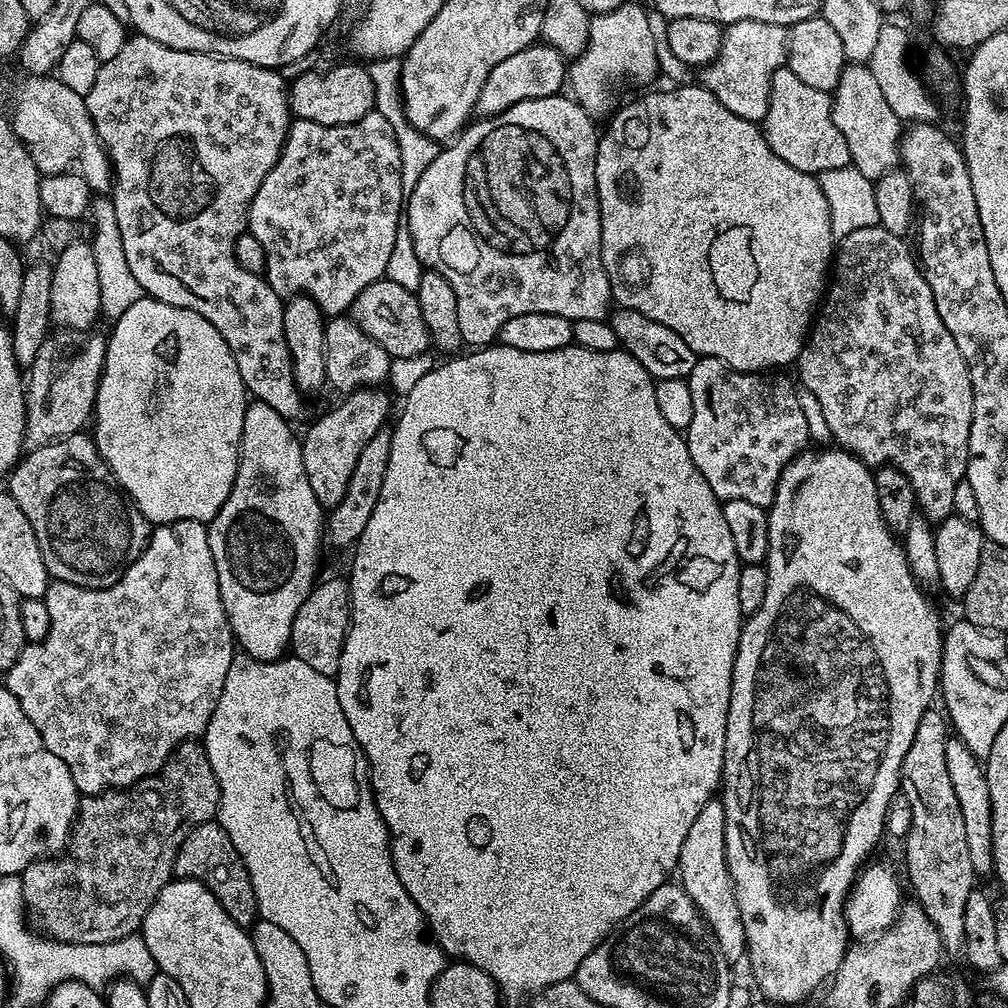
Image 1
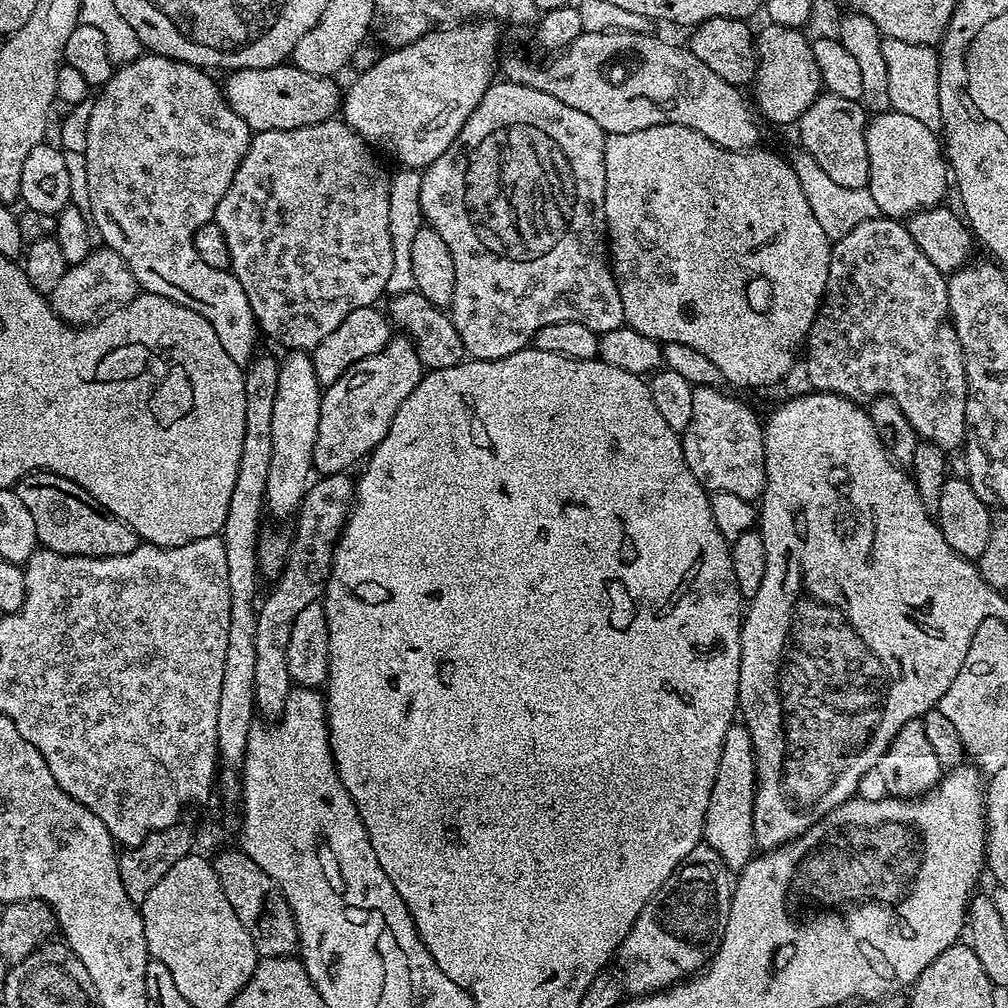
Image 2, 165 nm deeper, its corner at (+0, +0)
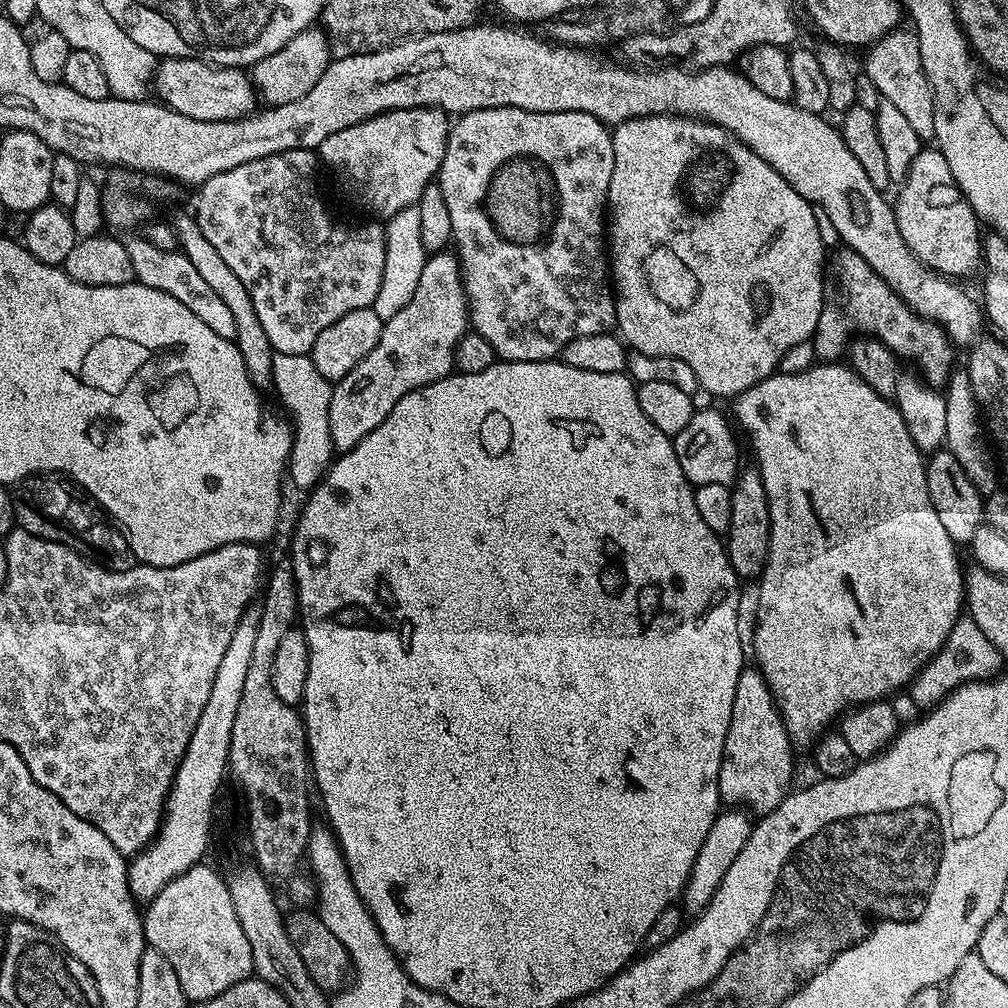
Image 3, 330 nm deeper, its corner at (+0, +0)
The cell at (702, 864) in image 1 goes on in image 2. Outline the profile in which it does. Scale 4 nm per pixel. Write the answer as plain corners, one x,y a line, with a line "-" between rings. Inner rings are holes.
733,722
726,730
722,758
718,758
718,774
714,774
714,790
710,790
710,806
706,806
703,843
720,855
723,867
739,870
746,867
757,851
754,838
754,798
756,797
756,755
752,739
743,723

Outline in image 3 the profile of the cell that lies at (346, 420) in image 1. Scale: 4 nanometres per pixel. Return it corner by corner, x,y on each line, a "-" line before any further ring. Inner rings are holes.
455,251
431,253
422,266
422,278
418,278
414,298
410,298
410,302
406,302
406,306
402,306
394,318
384,321
378,346
374,346
374,350
370,350
370,354
366,354
366,358
362,358
362,362
358,362
358,366
346,374
346,378
335,381
329,408
329,432
335,451
343,454
358,446
358,442
362,442
362,438
373,432
390,414
390,410
394,410
397,402
406,398
406,394
423,388
425,384
438,382
444,376
453,375
456,347
469,328
468,296
464,292
460,261

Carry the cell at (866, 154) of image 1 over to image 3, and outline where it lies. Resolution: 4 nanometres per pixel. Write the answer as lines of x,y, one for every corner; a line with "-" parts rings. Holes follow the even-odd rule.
928,147
920,151
918,158
914,158
904,183
899,185
897,192
900,193
897,194
896,200
894,199
896,225
902,234
902,242
910,246
910,250
919,258
921,264
949,278
968,276
982,264
982,225
977,220
970,202
956,184
954,174
950,174
950,165
947,164
946,158
935,147

